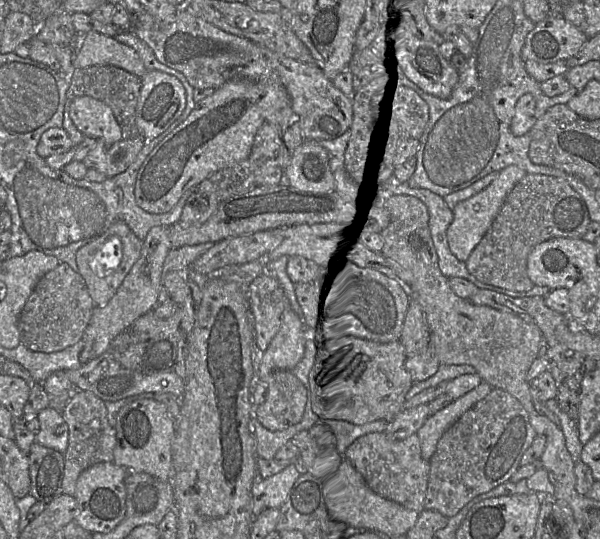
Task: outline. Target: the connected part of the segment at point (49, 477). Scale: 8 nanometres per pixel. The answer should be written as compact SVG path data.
M34 442L28 457L31 478L29 493L45 503L63 494L64 454Z

